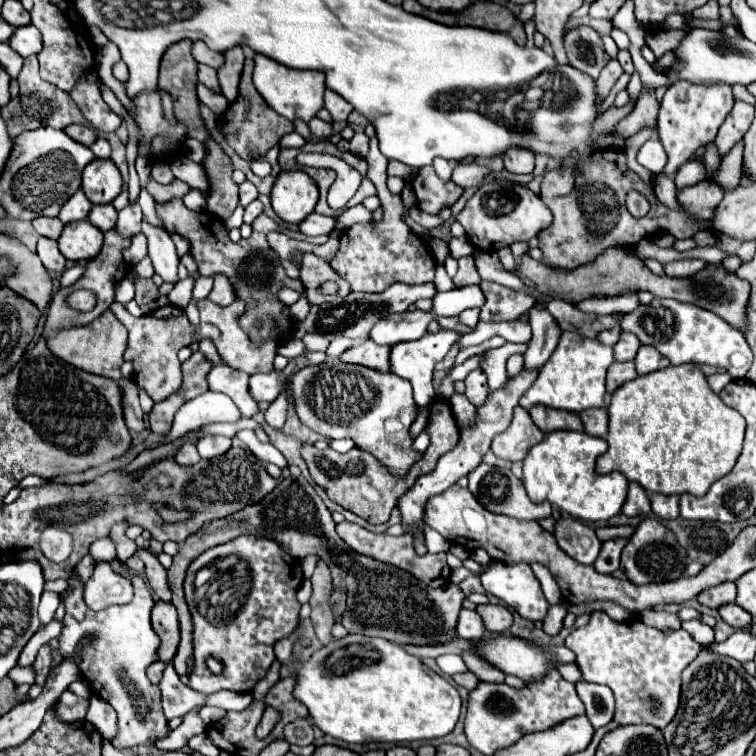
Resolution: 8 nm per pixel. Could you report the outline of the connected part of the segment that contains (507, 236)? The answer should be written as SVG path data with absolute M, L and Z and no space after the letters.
M494 180L478 186L474 196L466 202L464 210L456 216L456 220L464 226L468 240L478 250L494 250L494 244L510 246L512 242L528 242L530 238L534 238L536 232L550 226L552 212L530 188L522 184Z

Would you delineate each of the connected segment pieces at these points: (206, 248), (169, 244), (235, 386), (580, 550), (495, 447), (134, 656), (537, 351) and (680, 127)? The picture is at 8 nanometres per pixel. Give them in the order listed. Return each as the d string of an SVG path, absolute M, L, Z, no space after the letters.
M172 198L164 204L158 204L156 202L156 214L158 218L162 220L164 228L168 232L178 232L180 236L188 238L190 242L190 256L196 260L198 264L198 274L200 276L216 276L216 274L224 274L232 288L234 288L234 294L238 300L244 300L248 310L246 314L242 314L238 318L238 324L244 326L244 330L252 332L252 324L256 322L254 318L260 314L262 318L268 318L272 324L264 330L260 330L260 336L250 336L254 344L262 344L266 342L266 338L270 338L270 334L276 334L276 340L280 342L282 336L284 336L284 324L286 324L286 336L290 334L290 330L294 332L294 320L290 318L290 306L280 302L278 300L278 292L282 288L292 288L300 294L306 292L306 288L302 286L300 280L292 280L286 276L278 256L274 254L274 250L270 250L270 244L266 240L268 232L283 231L289 237L304 239L310 243L321 245L328 241L328 236L316 236L307 237L300 234L299 231L292 231L288 228L282 228L272 218L268 218L266 214L260 214L256 220L254 220L254 234L248 238L248 240L242 240L242 242L232 242L224 224L216 220L216 216L210 216L206 210L200 210L200 212L194 212L190 208L186 208L186 204L180 200L180 198Z
M146 218L142 220L142 234L148 238L148 256L156 274L160 274L164 282L178 282L176 270L180 260L170 234L160 226L150 224Z
M220 362L218 366L212 366L212 370L206 376L208 388L212 392L222 392L230 396L244 416L252 416L258 412L258 404L248 394L248 378L250 376L246 372L234 370L224 362Z
M576 518L558 520L554 536L558 540L558 546L580 564L594 564L600 554L602 542L598 540L596 532Z
M516 406L512 424L492 440L492 452L498 458L510 460L510 462L524 460L528 450L534 444L538 444L542 438L544 438L544 432L538 430L530 414L522 406Z
M114 560L112 566L116 572L132 580L134 584L132 602L94 612L84 604L82 582L76 580L72 574L68 580L70 586L66 590L66 616L64 616L64 628L60 634L60 652L62 656L72 654L78 642L86 634L96 634L98 640L94 642L94 646L88 646L84 650L80 670L82 670L82 676L88 680L92 692L100 694L118 712L118 734L110 742L114 748L124 750L140 744L152 746L156 740L166 738L166 734L170 732L170 726L162 710L160 688L146 678L146 666L156 660L156 650L160 646L160 638L150 626L150 610L154 606L152 594L146 582L140 576L132 576L130 572L126 572L126 568L118 560Z
M532 306L526 316L532 326L532 344L524 352L524 368L540 370L552 356L562 330L558 328L554 316L548 310L542 310L540 306Z
M678 80L668 86L662 102L660 102L660 114L656 122L658 138L666 150L668 162L662 170L662 174L672 176L676 170L692 158L692 154L712 142L716 138L716 132L720 124L724 122L726 114L732 110L734 96L730 86L722 86L722 82L716 82L714 86L702 86L702 84L692 84L686 80Z

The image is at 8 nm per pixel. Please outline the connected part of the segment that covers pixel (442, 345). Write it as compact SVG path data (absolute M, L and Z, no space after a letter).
M440 330L436 334L424 334L422 338L414 340L414 342L398 342L398 346L392 346L390 350L390 370L394 374L398 374L400 378L406 378L412 382L414 386L414 400L418 406L428 406L430 400L434 398L434 388L432 388L432 372L434 372L434 364L440 362L446 352L450 350L450 346L458 340L458 332L450 332L450 330Z

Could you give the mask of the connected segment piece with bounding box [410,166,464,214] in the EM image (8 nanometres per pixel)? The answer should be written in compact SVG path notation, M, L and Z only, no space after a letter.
M424 166L412 178L410 186L418 198L418 208L428 214L438 214L442 208L452 206L464 192L454 182L442 182L432 166Z

